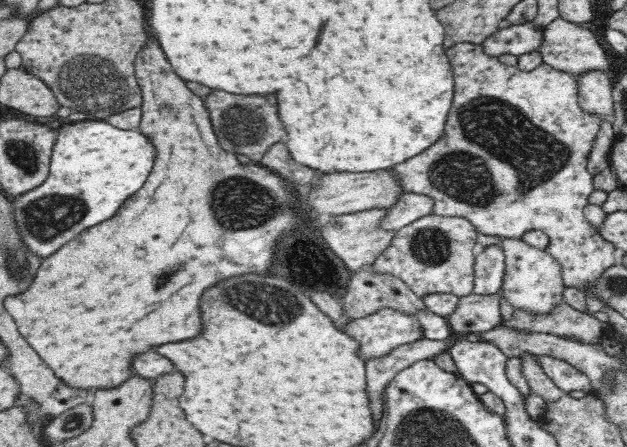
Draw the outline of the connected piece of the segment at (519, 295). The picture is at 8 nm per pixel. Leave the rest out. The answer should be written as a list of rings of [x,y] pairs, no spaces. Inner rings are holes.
[[[502,237],[501,247],[505,255],[505,277],[503,288],[508,300],[519,314],[535,315],[548,312],[563,297],[566,286],[561,278],[560,265],[544,250],[531,247],[522,239]]]

